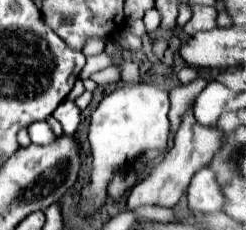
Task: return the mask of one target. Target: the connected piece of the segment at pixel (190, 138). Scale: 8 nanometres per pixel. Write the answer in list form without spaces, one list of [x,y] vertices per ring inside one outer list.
[[[191,103],[189,109],[181,117],[181,125],[179,125],[179,129],[175,133],[173,149],[167,151],[163,161],[155,165],[155,169],[149,173],[149,177],[139,181],[131,189],[131,193],[127,197],[127,207],[131,211],[135,211],[141,205],[175,207],[181,201],[181,197],[183,197],[193,173],[197,173],[197,169],[207,167],[207,163],[213,159],[213,155],[221,147],[221,137],[223,137],[223,133],[217,127],[203,127],[201,123],[197,123],[197,119],[193,115],[193,103]]]

